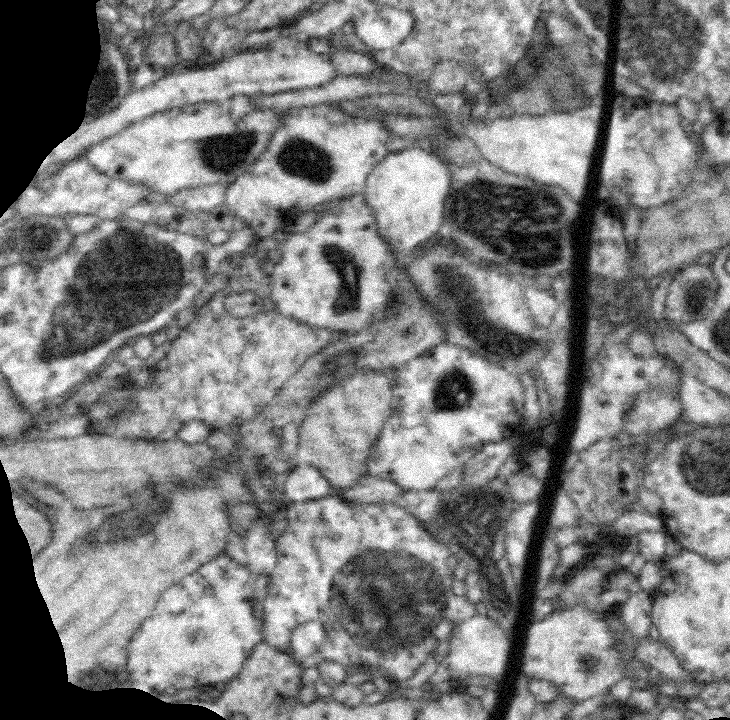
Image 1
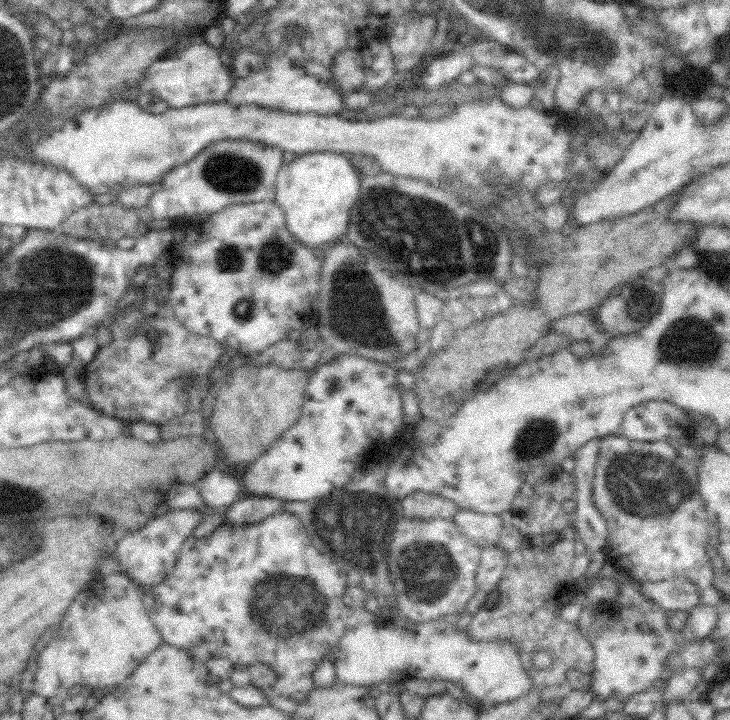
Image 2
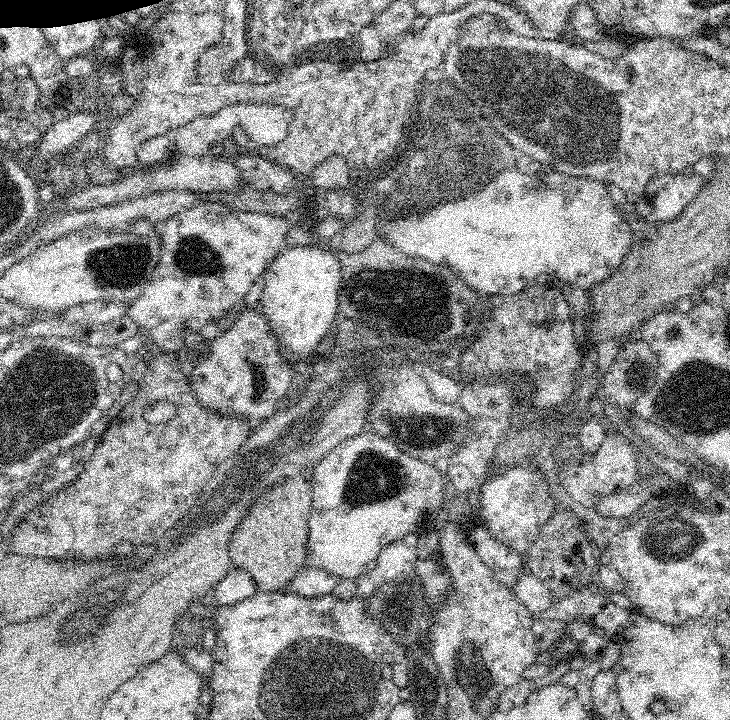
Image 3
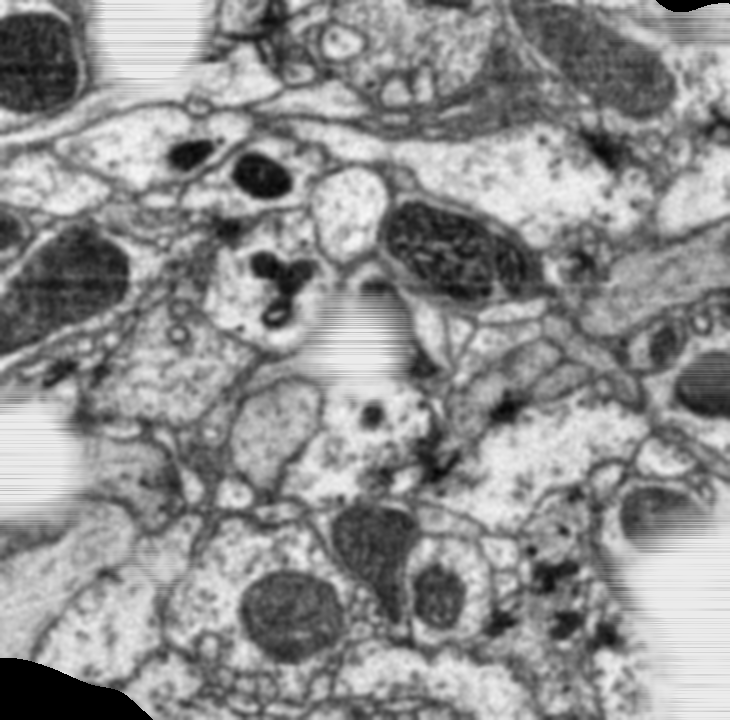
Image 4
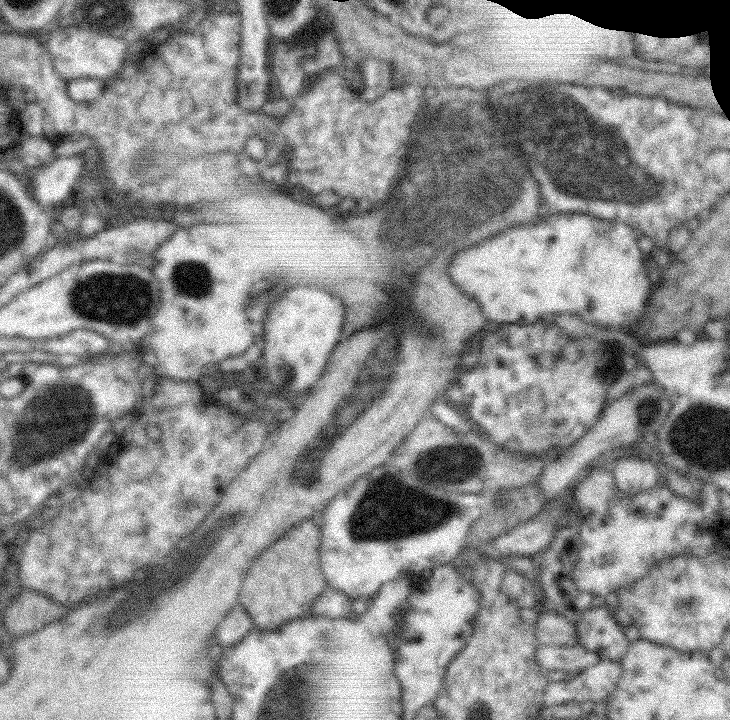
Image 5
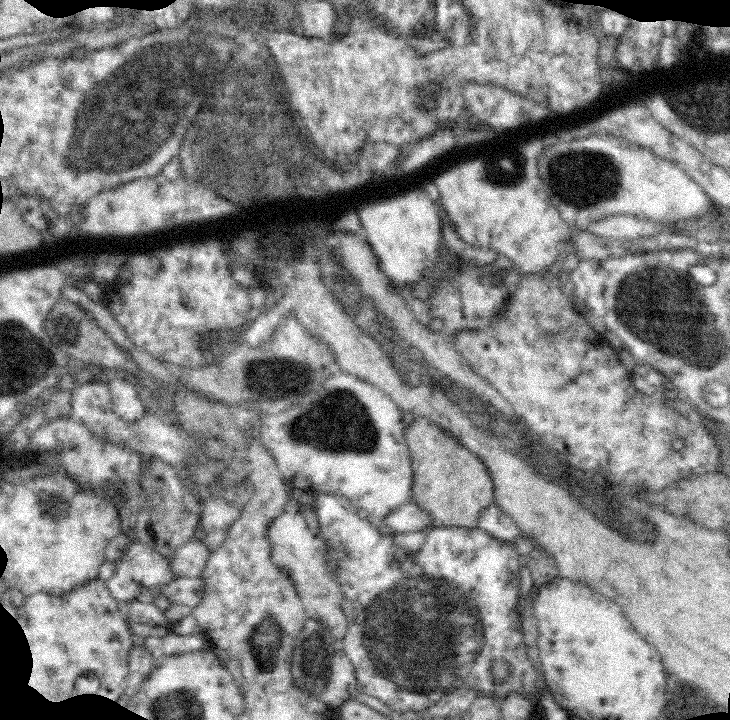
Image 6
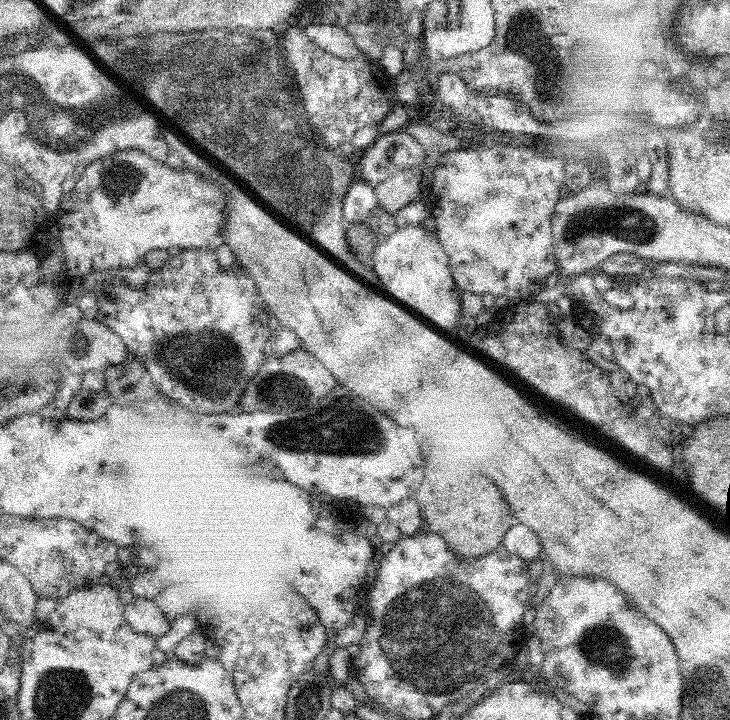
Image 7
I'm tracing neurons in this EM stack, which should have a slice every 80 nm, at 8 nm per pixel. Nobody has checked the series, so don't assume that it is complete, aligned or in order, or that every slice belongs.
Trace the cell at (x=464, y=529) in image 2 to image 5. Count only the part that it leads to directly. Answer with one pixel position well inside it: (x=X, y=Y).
(x=552, y=629)

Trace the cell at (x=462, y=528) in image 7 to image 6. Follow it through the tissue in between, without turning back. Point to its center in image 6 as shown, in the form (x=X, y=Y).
(x=453, y=484)

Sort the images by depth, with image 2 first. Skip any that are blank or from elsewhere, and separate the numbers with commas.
2, 4, 1, 3, 6, 5, 7

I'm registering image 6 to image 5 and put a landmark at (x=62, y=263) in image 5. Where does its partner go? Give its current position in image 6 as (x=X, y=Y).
(x=638, y=138)

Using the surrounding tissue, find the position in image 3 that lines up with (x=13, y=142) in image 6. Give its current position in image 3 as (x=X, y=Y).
(x=681, y=132)

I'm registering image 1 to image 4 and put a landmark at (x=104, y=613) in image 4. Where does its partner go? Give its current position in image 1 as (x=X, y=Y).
(x=194, y=611)

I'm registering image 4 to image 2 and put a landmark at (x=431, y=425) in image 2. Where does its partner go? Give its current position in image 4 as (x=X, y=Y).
(x=451, y=444)

